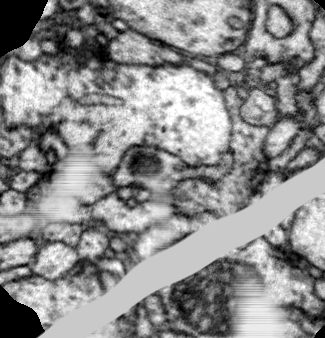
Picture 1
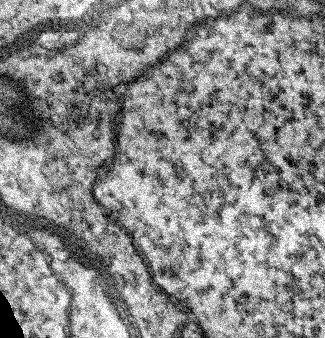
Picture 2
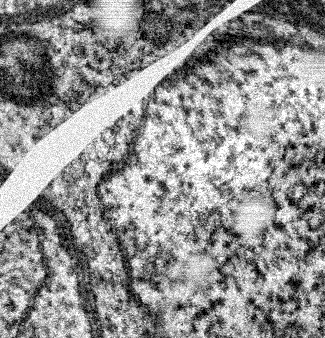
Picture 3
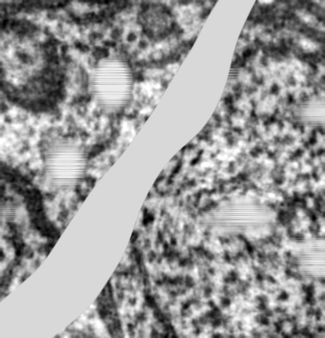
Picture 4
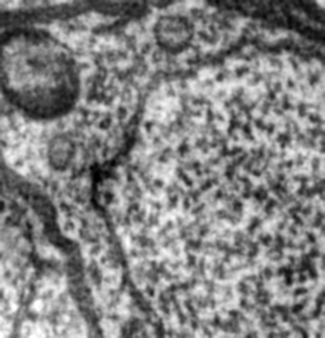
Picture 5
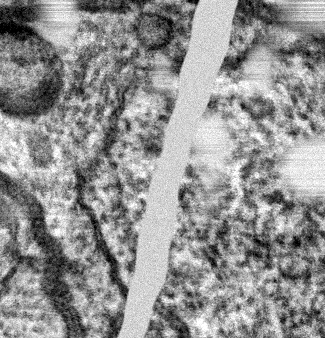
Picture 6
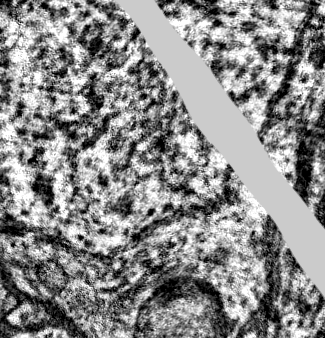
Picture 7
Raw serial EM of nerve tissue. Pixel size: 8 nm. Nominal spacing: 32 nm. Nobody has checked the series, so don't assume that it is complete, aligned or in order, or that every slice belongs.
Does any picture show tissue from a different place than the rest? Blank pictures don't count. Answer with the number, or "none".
1

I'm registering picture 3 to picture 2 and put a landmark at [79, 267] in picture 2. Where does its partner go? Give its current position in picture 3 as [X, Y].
[65, 252]

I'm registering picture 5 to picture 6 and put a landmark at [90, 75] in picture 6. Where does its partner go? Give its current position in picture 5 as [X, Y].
[111, 78]

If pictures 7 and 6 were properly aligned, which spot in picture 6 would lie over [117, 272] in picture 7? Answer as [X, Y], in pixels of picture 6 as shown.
[105, 89]

